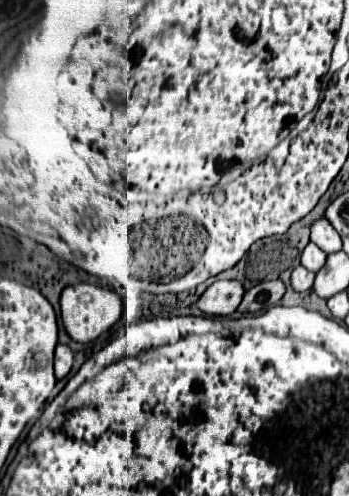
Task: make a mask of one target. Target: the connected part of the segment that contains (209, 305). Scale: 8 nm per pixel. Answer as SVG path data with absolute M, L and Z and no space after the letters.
M217 280L203 292L197 306L209 316L229 316L241 304L243 294L245 288L239 280Z

